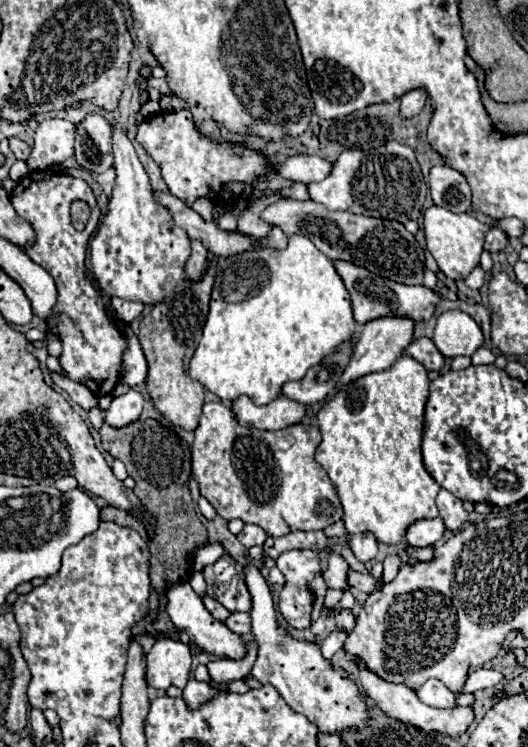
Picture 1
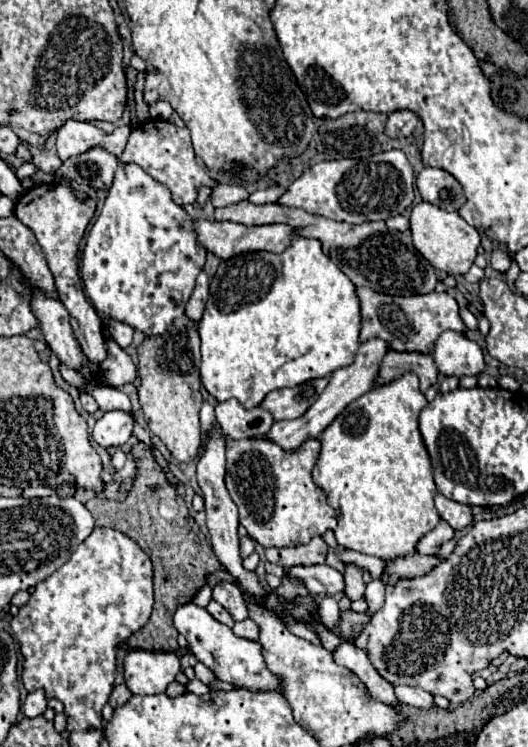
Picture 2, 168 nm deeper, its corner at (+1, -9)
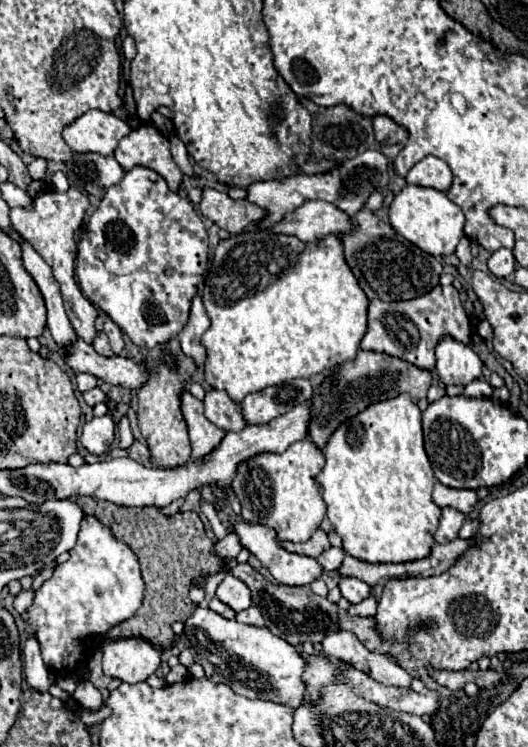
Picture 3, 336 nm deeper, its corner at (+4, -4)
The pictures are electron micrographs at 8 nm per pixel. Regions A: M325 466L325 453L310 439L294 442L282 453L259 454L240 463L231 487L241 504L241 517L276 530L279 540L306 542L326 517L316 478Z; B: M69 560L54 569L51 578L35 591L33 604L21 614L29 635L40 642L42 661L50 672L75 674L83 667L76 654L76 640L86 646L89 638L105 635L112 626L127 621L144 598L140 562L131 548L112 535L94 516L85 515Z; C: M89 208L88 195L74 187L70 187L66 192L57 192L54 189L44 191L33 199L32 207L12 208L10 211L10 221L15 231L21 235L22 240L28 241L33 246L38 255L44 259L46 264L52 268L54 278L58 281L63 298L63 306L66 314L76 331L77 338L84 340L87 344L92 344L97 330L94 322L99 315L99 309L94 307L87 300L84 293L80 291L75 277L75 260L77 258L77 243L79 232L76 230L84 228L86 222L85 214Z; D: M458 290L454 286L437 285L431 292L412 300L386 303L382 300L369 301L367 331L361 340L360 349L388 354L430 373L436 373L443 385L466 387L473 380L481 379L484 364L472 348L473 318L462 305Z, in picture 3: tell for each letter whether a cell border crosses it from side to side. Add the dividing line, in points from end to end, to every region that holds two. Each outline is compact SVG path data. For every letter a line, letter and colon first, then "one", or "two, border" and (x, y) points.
A: one
B: one
C: one
D: two, border (469, 345), (446, 334), (434, 350), (434, 371)

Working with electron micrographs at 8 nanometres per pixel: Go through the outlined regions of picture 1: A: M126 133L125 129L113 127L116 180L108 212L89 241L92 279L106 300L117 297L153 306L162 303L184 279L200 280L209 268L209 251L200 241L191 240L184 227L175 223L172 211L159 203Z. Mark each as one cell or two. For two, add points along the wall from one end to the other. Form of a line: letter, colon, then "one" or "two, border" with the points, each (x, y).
A: two, border (191, 240), (191, 252), (184, 267), (187, 278)

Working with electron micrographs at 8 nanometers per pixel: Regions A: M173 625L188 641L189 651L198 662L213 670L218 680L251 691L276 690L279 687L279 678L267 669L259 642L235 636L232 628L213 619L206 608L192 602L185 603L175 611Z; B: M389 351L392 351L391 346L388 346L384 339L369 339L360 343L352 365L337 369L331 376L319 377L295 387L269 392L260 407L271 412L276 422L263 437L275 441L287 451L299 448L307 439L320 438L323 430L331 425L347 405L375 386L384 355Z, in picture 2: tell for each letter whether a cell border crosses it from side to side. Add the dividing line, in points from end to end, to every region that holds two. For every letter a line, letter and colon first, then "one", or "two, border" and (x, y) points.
A: one
B: two, border (330, 376), (320, 395), (303, 414), (295, 418), (276, 421)

